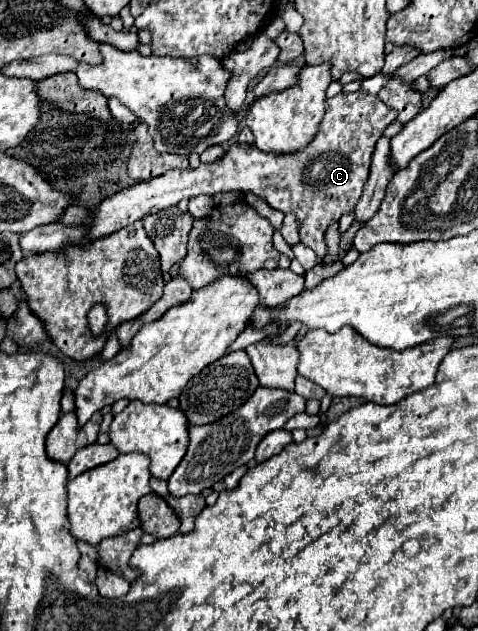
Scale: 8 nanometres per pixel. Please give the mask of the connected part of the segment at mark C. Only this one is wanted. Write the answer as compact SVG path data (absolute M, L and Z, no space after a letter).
M363 91L339 93L333 99L327 99L327 111L319 125L319 131L313 141L305 145L305 149L277 155L261 153L255 145L249 143L231 143L229 151L213 163L201 163L197 169L171 169L165 175L121 189L119 193L107 197L91 209L91 223L71 227L61 221L47 223L31 229L29 233L21 233L19 245L23 255L61 251L69 245L77 245L85 237L97 239L115 233L135 223L137 219L177 205L181 199L189 199L195 195L215 195L223 191L241 191L261 197L277 211L293 213L299 223L301 243L311 247L317 257L325 257L325 231L343 215L355 211L355 205L359 203L363 193L363 185L369 179L375 143L381 137L383 129L393 121L395 111L379 101L377 95L367 95Z

